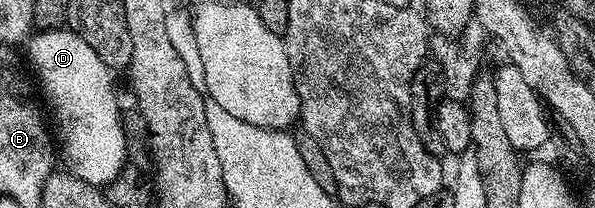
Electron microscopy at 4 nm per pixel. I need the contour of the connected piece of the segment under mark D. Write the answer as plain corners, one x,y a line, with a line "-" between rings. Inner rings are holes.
69,27
43,29
35,32
29,41
30,46
27,47
25,56
28,58
32,73
34,68
33,76
36,81
38,76
37,84
40,86
44,101
46,96
45,104
48,109
50,104
50,109
54,112
54,121
58,124
56,137
60,142
61,156
63,153
67,163
70,164
67,165
69,172
84,179
84,183
89,185
110,186
122,174
122,169
126,165
126,132
122,130
122,113
120,108
118,109
118,97
114,94
115,74
102,62
100,55
96,55
96,51
92,51
92,47
88,47
88,43
84,43
84,39
80,39
80,35
76,35

